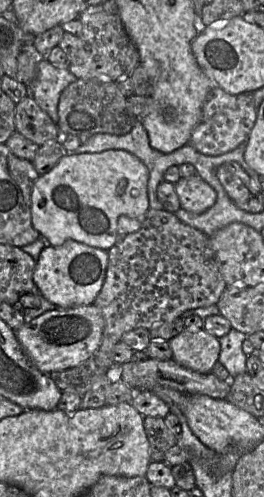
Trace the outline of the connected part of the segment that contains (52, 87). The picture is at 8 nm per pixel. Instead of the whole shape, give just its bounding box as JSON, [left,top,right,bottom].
[26,59,77,123]

